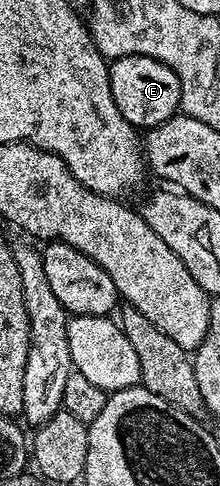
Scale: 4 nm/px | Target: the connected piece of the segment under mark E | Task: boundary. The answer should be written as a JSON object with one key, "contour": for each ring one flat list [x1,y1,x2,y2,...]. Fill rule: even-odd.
{"contour":[[146,55,119,57,109,63,109,80,111,97,115,97,119,113,123,113,123,117,132,127,148,129,163,125,163,121,178,114,181,105,179,77,175,77,172,69,158,59]]}

